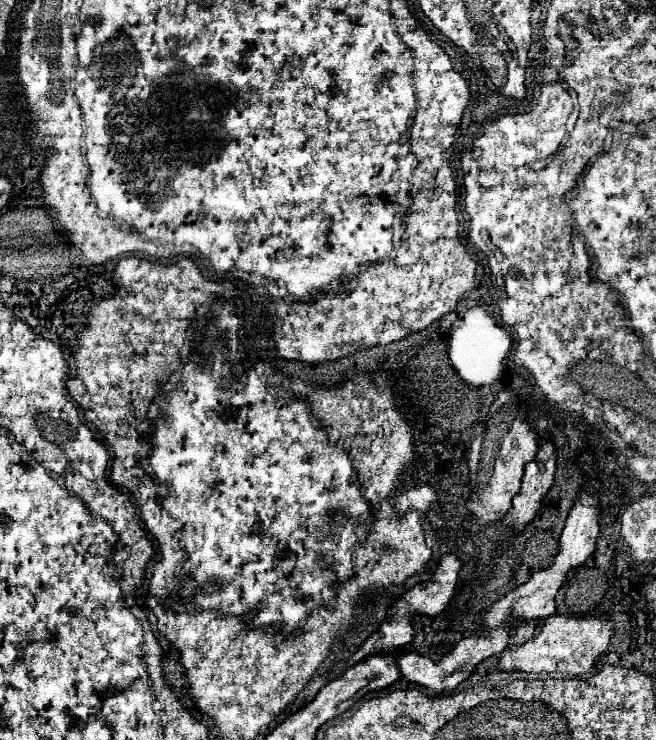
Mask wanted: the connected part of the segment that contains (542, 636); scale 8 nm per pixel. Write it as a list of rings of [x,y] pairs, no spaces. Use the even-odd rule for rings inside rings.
[[[551,615],[543,631],[523,643],[513,651],[505,651],[499,659],[501,671],[527,671],[533,674],[567,673],[567,675],[585,675],[591,671],[597,657],[607,653],[611,637],[615,635],[615,625],[607,617],[565,617]]]

